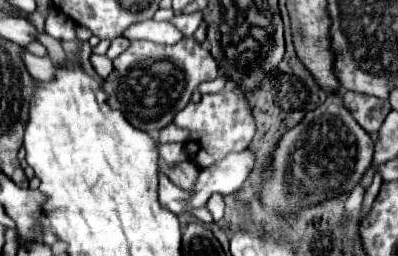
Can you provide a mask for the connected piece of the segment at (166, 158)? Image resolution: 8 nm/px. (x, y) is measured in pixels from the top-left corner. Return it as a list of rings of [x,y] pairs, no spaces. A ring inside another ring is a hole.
[[[161,143],[161,145],[157,145],[157,151],[159,151],[161,163],[165,163],[165,165],[177,165],[177,163],[189,159],[185,143]]]

